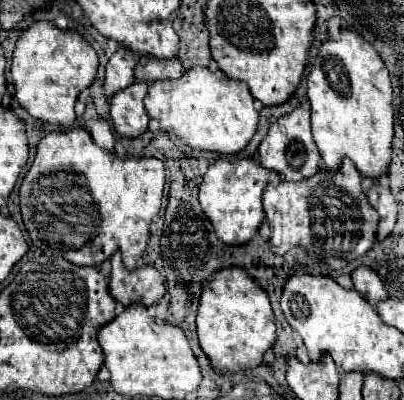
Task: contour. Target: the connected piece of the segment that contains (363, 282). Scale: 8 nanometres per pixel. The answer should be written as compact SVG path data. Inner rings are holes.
M369 266L355 268L351 272L351 280L353 280L355 290L359 290L369 302L377 302L377 300L387 298L387 292L381 284L381 278L373 268L369 268Z

